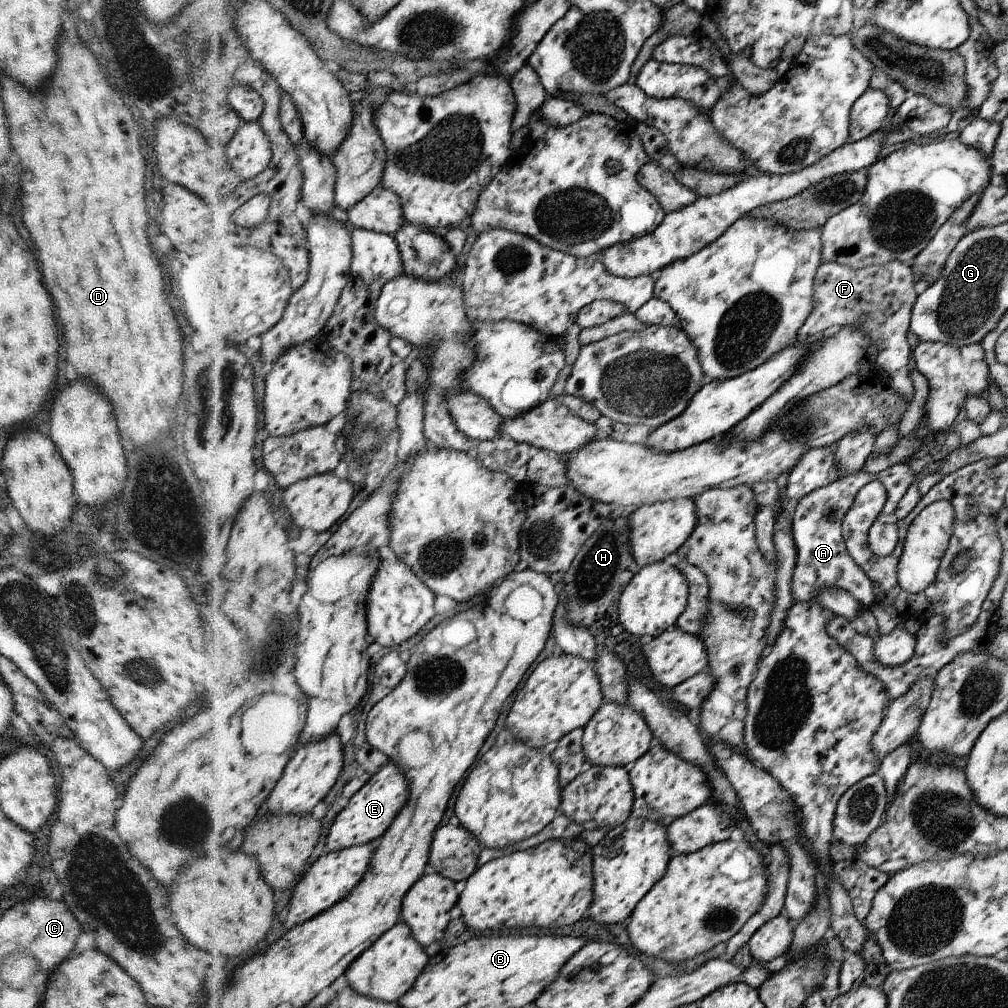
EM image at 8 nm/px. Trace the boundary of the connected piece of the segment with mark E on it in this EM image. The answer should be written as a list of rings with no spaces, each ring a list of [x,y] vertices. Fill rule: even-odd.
[[[392,762],[352,797],[349,805],[335,818],[327,838],[325,852],[340,852],[358,845],[374,842],[386,834],[392,822],[402,812],[402,804],[406,806],[410,798],[410,784],[408,778],[402,774],[400,767]]]

